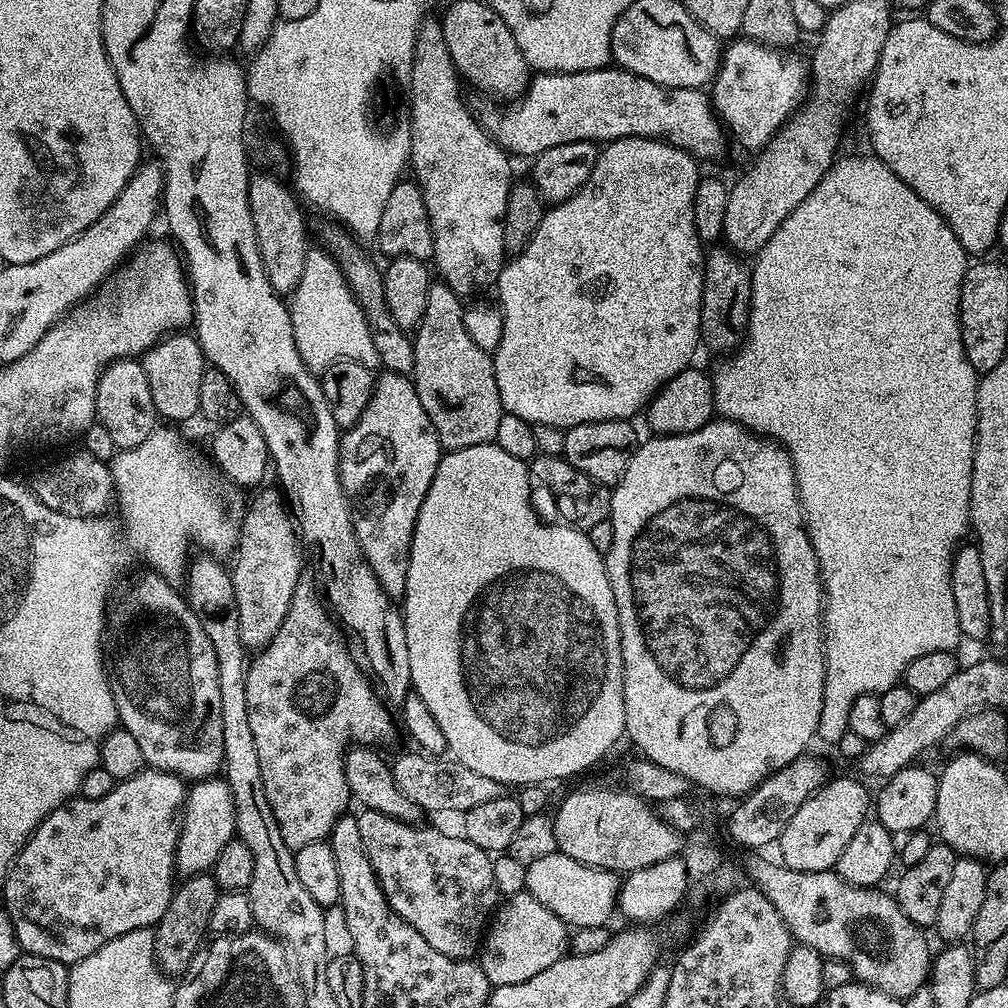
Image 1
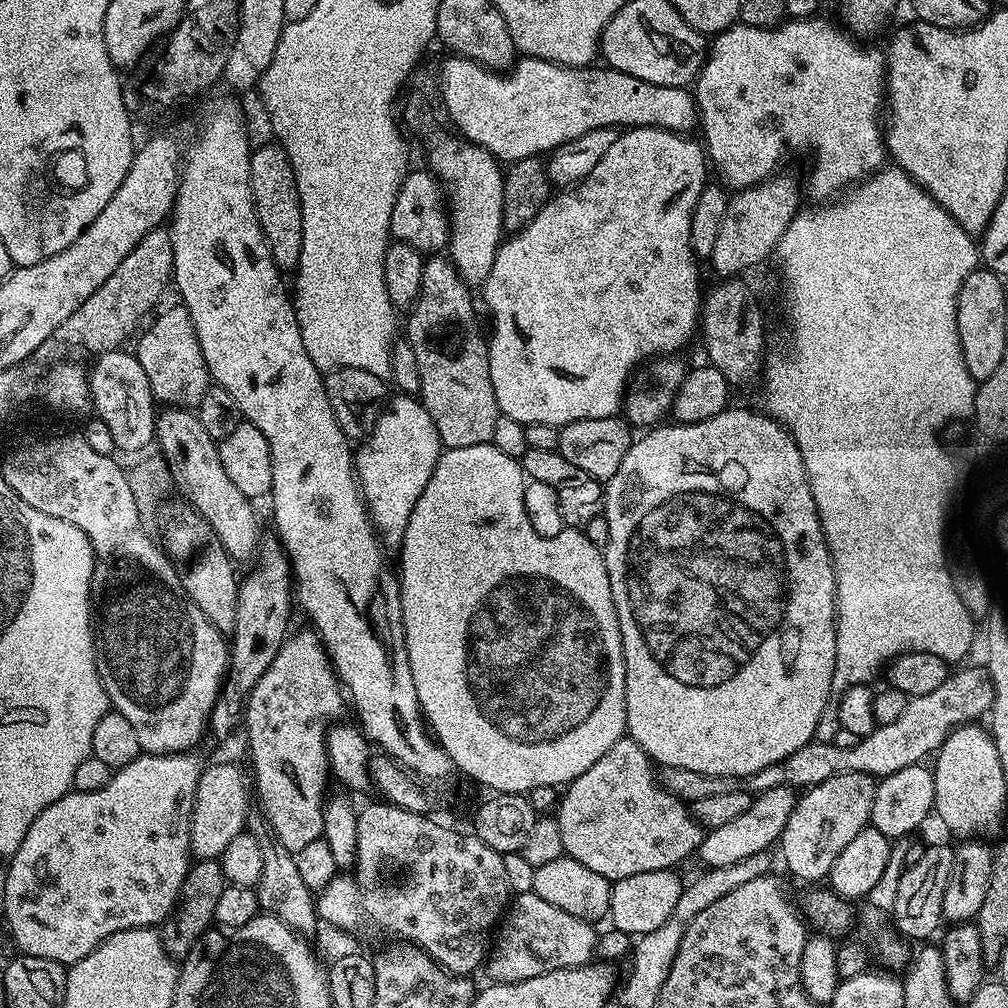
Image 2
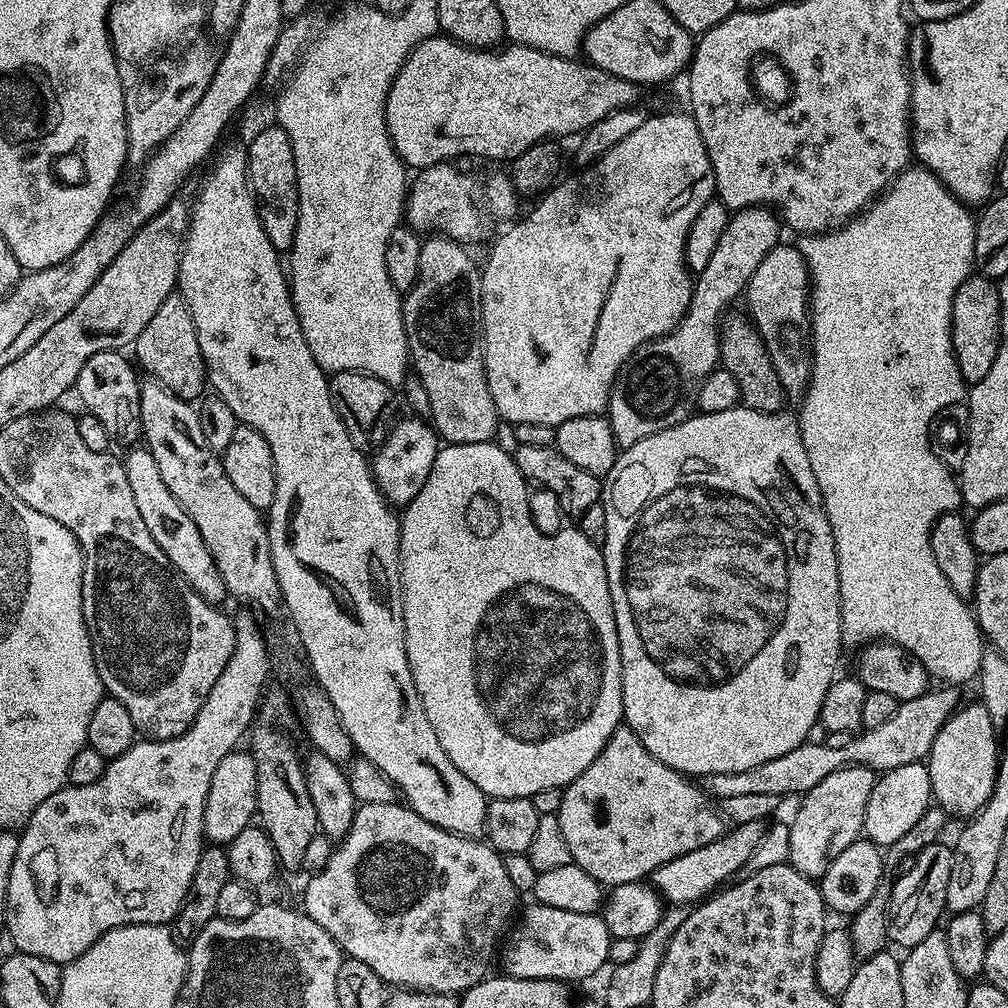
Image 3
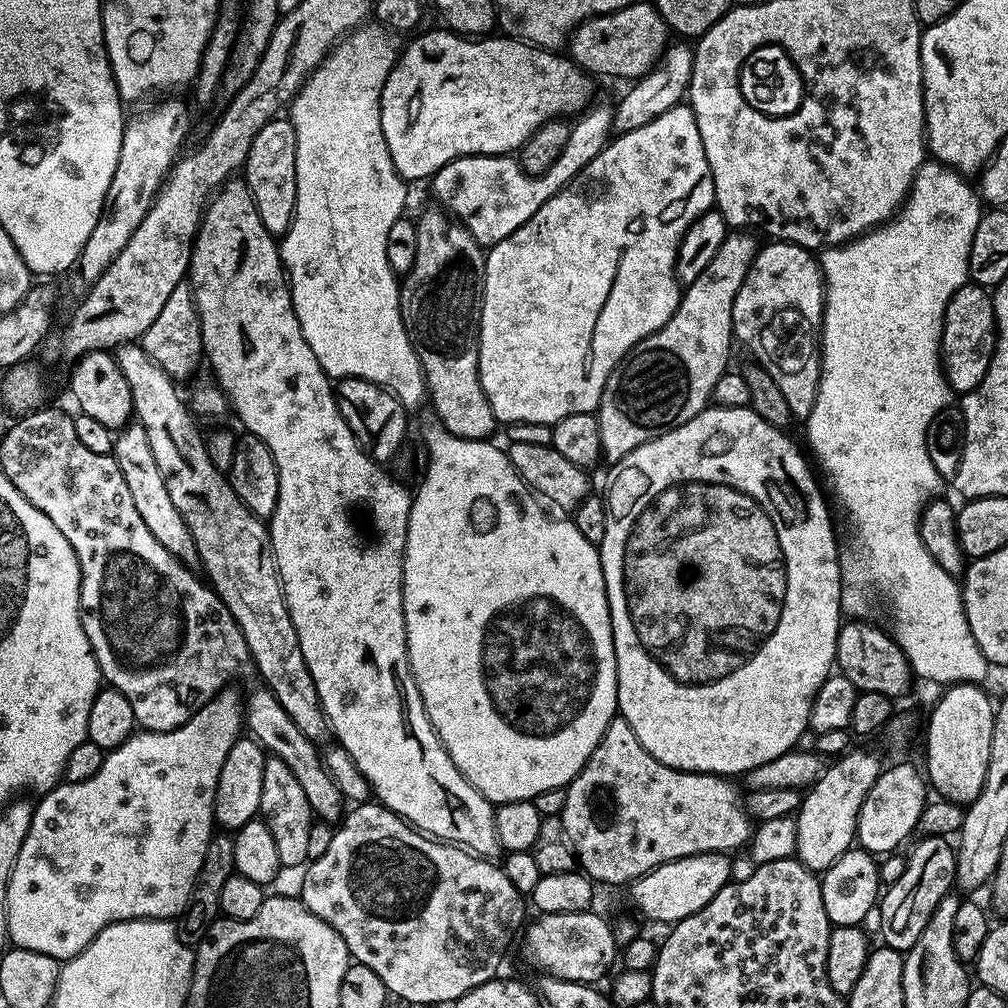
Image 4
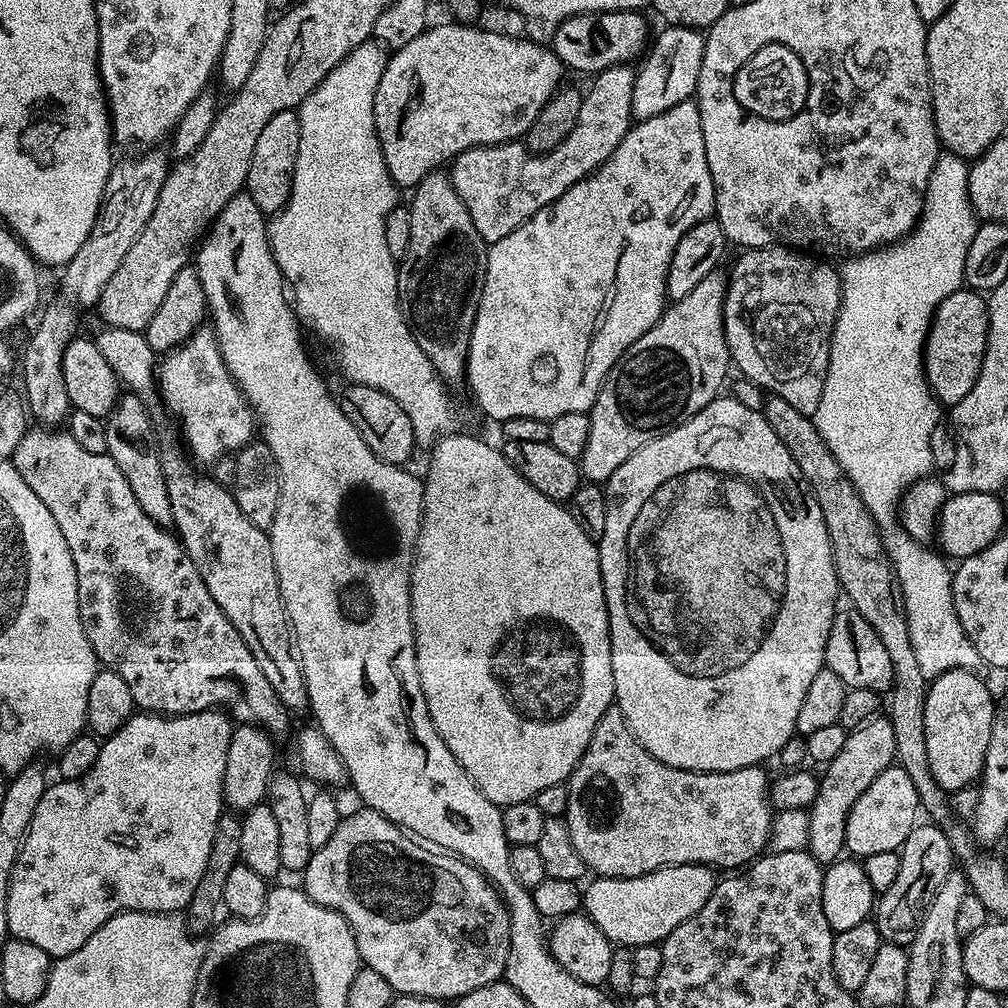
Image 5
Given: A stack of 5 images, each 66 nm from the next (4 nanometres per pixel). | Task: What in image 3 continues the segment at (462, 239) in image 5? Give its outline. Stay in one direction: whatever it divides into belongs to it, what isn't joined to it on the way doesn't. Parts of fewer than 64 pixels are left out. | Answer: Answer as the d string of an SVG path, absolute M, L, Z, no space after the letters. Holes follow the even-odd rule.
M432 234L420 245L418 254L418 278L409 292L403 293L404 329L408 339L408 355L415 375L426 388L430 398L430 423L436 435L445 445L486 444L496 435L496 428L502 423L490 386L484 373L484 354L472 339L478 336L478 292L481 269L472 261L461 241L451 236Z

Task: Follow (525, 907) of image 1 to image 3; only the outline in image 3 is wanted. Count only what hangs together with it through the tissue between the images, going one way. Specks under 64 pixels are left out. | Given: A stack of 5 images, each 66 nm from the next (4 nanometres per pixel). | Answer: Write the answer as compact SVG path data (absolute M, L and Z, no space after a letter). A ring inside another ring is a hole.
M535 902L529 904L525 912L523 909L519 913L503 941L503 975L519 980L573 982L590 979L603 964L609 963L608 951L613 938L603 915L574 914L574 910L558 910Z

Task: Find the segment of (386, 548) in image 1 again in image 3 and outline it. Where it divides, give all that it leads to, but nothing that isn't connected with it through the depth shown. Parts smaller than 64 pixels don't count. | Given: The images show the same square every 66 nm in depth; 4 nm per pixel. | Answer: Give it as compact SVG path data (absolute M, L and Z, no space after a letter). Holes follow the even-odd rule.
M397 419L387 429L383 444L375 449L370 460L372 477L376 480L376 485L379 486L384 499L393 506L408 504L414 498L414 494L418 494L418 490L426 486L426 478L430 478L434 458L442 447L442 441L436 435L436 429L431 423L423 419L407 419L400 421Z

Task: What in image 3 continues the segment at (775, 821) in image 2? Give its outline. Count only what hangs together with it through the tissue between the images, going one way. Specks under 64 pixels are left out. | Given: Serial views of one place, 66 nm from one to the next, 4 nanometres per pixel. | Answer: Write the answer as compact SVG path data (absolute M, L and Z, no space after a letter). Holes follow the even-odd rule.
M763 820L729 827L724 835L714 842L706 846L698 846L698 850L690 850L690 854L682 854L682 858L674 858L674 862L666 862L666 866L652 873L651 883L669 905L695 905L720 885L731 881L737 875L735 872L747 865L750 854L754 854L754 846L758 846L765 827Z

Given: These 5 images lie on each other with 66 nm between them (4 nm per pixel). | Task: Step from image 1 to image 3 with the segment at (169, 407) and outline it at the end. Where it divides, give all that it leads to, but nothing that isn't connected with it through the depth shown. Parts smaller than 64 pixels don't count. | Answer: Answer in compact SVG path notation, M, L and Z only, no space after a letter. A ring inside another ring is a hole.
M179 294L168 296L166 302L158 306L146 330L138 334L134 351L136 351L135 363L141 369L144 367L151 379L158 381L166 390L170 390L170 394L189 402L199 401L205 395L206 373L202 350L198 350L198 334L194 330L194 318L190 318L190 310Z

